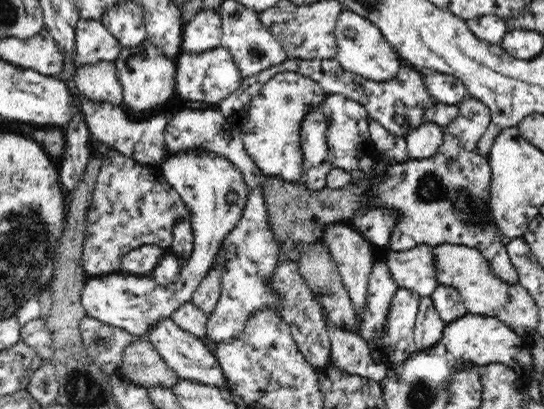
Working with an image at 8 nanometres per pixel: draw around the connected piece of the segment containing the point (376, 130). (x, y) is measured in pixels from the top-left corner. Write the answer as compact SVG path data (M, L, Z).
M369 118L369 133L373 144L375 144L376 151L380 156L387 156L396 163L409 160L406 137L389 133L383 125L371 118Z

